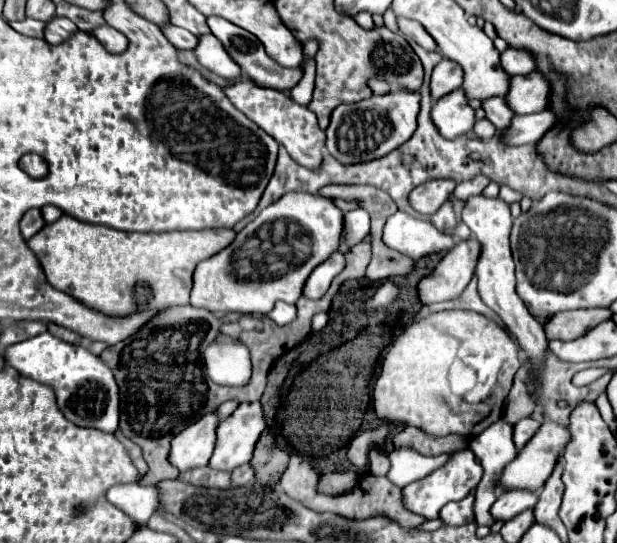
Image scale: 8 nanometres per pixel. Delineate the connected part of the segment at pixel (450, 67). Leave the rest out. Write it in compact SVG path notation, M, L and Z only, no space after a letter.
M442 59L432 71L432 81L430 81L432 99L438 101L446 93L462 87L462 81L464 81L464 71L460 69L460 65L456 65L456 61Z

